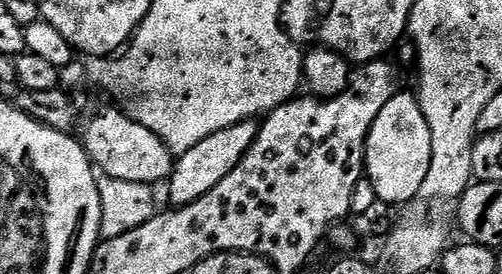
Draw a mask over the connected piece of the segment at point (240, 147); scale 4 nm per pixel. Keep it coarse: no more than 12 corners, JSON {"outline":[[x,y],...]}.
{"outline":[[257,119],[208,134],[174,161],[171,205],[220,186],[254,144]]}

